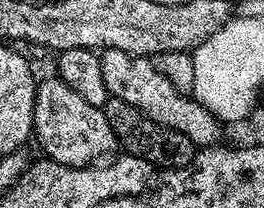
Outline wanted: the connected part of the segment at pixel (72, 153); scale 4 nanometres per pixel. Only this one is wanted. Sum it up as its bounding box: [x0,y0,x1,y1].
[31,75,117,165]

